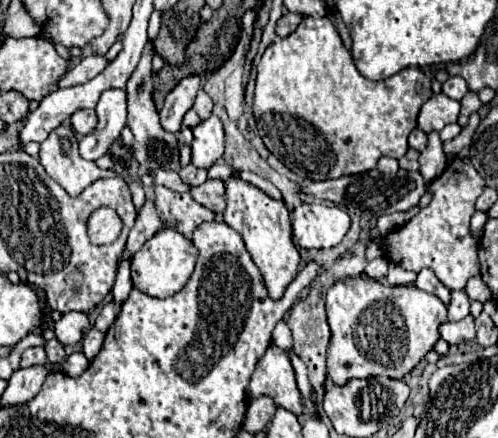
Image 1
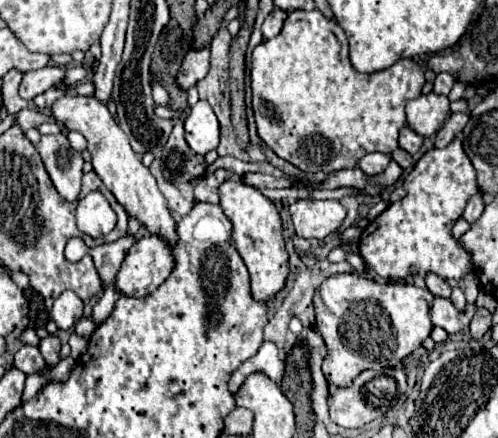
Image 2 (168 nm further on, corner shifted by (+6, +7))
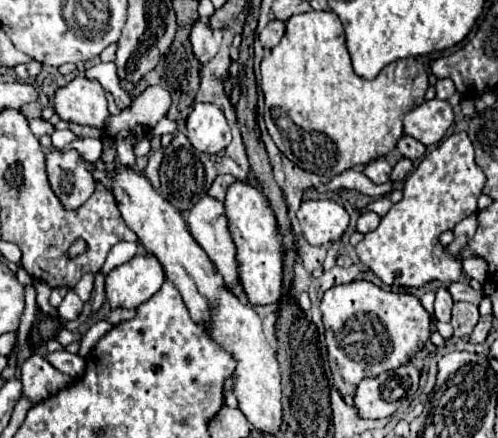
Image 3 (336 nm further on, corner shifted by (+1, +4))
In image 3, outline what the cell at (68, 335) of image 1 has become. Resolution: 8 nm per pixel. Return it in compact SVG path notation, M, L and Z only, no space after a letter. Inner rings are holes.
M67 292L67 296L63 298L63 302L59 304L57 310L59 310L61 320L71 322L71 320L77 320L77 316L81 314L83 302L81 302L81 298L79 298L75 292Z

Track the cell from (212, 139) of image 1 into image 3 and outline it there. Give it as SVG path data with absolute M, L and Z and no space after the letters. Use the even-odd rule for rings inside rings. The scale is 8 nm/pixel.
M195 104L187 118L187 138L205 154L217 154L231 142L229 124L221 108L213 104Z

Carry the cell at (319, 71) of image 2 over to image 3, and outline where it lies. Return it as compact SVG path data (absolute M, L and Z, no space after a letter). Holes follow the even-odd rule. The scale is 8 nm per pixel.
M317 12L291 16L283 40L261 62L261 90L265 96L265 124L275 146L299 168L333 178L349 168L365 166L369 160L387 156L403 136L403 118L423 102L429 87L428 72L415 58L393 62L373 80L359 78L353 72L351 56L345 44L345 30L335 12ZM401 68L405 74L401 76Z

